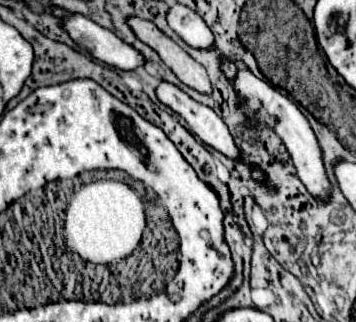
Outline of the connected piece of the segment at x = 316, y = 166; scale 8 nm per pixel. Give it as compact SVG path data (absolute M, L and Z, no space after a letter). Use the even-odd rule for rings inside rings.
M235 61L235 67L237 67L237 75L235 75L235 81L233 81L235 93L245 101L245 105L251 109L255 119L263 121L267 127L271 127L283 139L283 143L285 143L285 147L287 147L287 151L289 151L289 155L295 163L297 175L305 183L307 191L313 197L317 197L319 201L325 201L329 197L329 179L325 175L325 167L323 167L323 161L321 161L321 149L319 149L317 137L313 135L307 117L301 113L301 109L287 95L281 95L281 91L277 91L265 79L255 77L247 69L247 65L243 65L241 61Z

